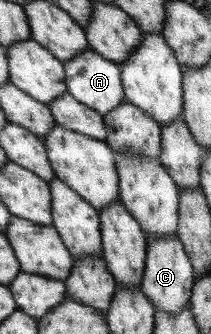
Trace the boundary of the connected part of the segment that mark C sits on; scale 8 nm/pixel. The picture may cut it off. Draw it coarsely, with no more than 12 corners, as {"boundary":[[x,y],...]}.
{"boundary":[[147,236],[139,290],[160,312],[189,306],[195,281],[176,236]]}

